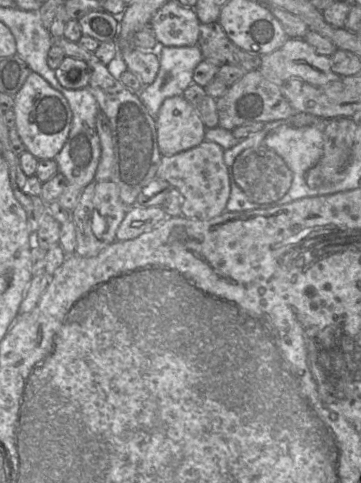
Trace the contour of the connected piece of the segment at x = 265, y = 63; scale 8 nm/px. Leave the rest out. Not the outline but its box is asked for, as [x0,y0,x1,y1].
[258,38,340,86]

